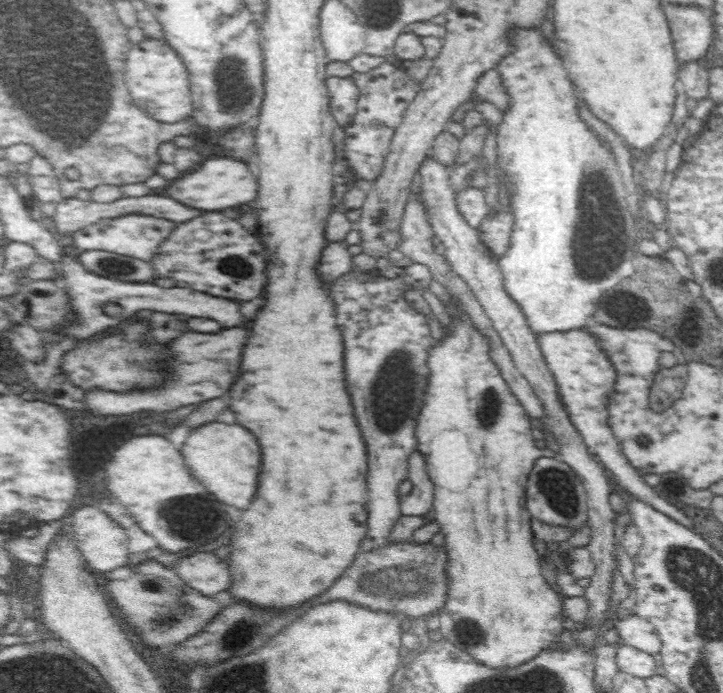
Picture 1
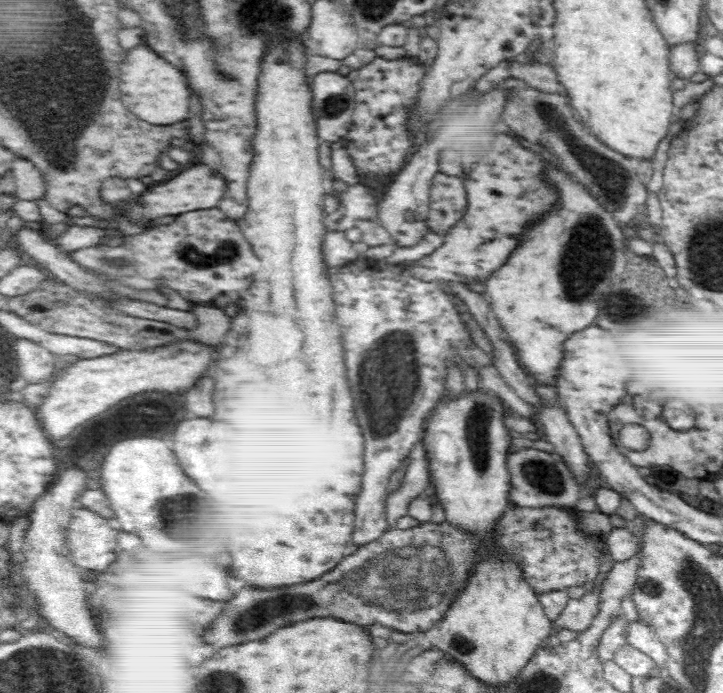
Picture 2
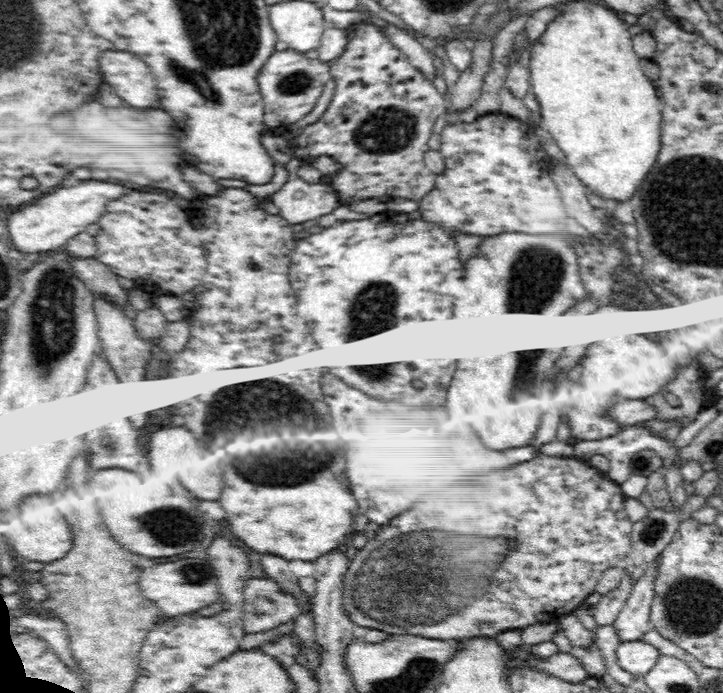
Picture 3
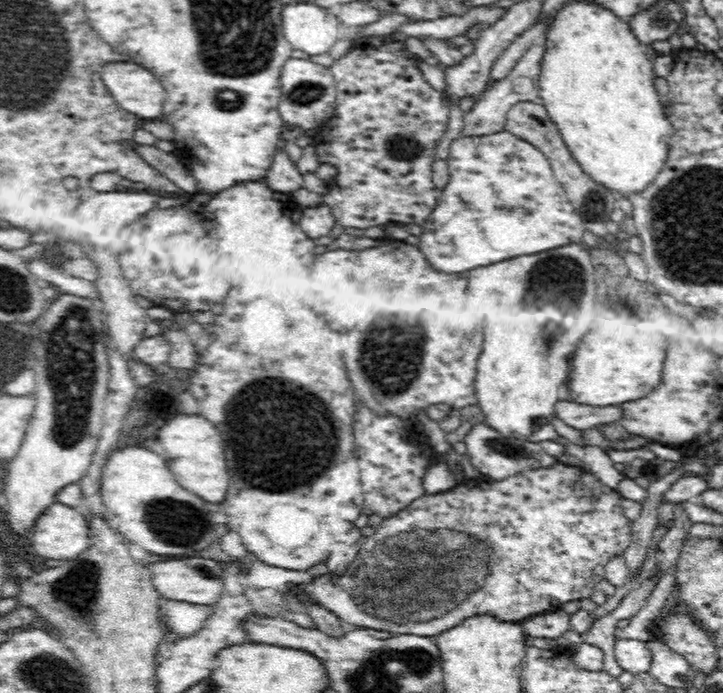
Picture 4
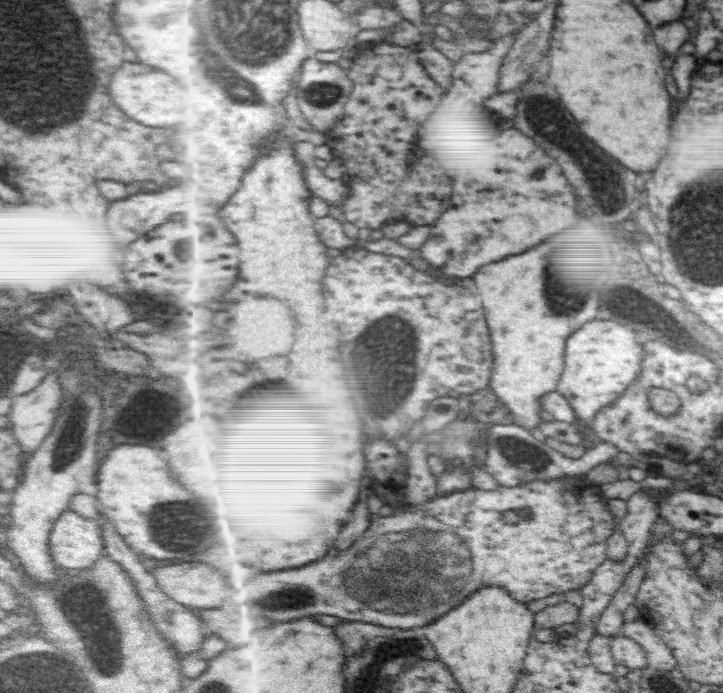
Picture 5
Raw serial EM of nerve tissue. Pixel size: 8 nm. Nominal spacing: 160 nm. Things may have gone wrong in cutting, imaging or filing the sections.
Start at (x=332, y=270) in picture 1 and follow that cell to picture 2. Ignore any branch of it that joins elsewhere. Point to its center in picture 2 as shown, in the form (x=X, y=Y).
(x=338, y=251)

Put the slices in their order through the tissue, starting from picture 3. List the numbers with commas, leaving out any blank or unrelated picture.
3, 4, 5, 2, 1

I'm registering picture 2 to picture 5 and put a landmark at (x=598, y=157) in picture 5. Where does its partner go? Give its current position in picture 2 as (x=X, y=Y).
(x=599, y=163)

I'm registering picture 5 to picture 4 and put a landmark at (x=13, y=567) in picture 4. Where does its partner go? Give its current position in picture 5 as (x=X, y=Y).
(x=8, y=572)

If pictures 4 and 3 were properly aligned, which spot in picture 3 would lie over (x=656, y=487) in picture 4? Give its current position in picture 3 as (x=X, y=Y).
(x=658, y=490)

